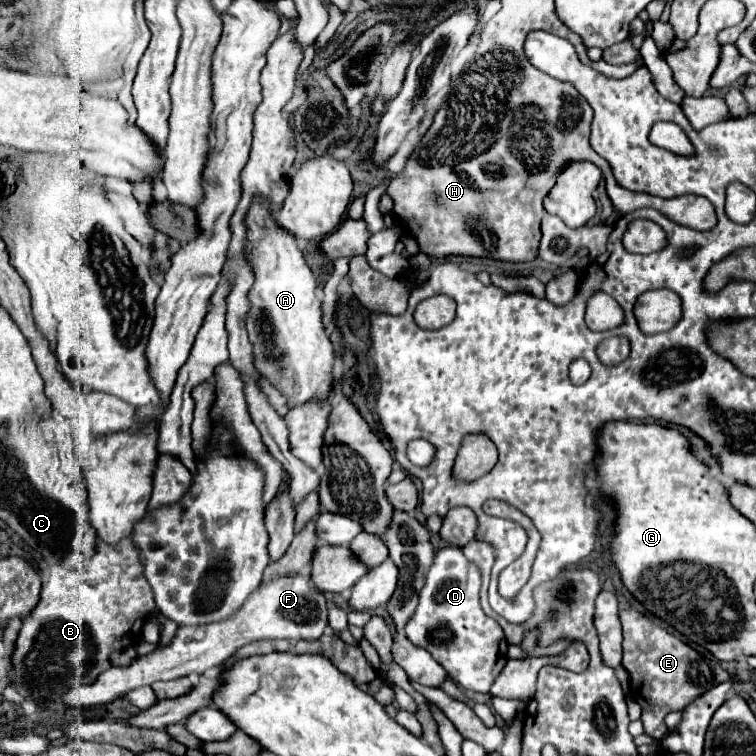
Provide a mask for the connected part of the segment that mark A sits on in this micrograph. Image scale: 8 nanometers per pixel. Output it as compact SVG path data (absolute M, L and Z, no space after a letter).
M256 200L246 214L246 226L250 232L250 260L254 260L254 274L256 282L250 290L250 316L246 318L246 328L250 342L254 344L254 356L258 356L258 368L266 372L266 378L288 398L290 408L302 404L310 398L322 398L330 392L330 384L334 380L334 348L330 338L322 328L322 312L320 312L320 298L316 296L316 278L308 268L302 252L298 250L298 240L288 232L282 232L272 222L266 222L268 216L268 202Z

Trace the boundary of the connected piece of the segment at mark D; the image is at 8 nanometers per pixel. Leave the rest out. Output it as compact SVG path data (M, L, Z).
M446 546L446 548L438 550L434 556L434 562L426 574L426 584L420 590L420 602L416 606L416 612L406 624L408 640L422 646L424 650L428 650L438 664L446 666L446 672L450 674L450 678L456 684L460 684L464 690L472 690L472 692L490 690L490 686L494 684L494 680L498 678L498 674L502 672L502 668L506 664L506 650L508 650L508 642L504 638L502 628L492 618L488 618L484 614L484 610L480 608L480 596L478 596L480 586L482 586L480 568L462 554L462 548Z

